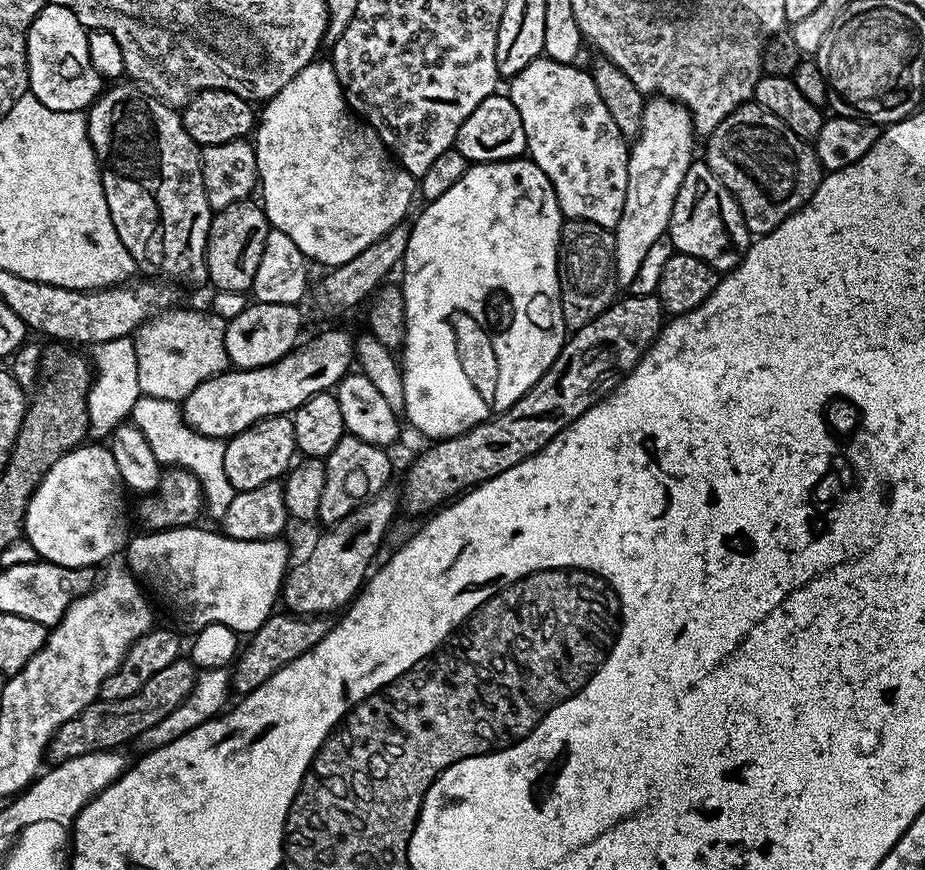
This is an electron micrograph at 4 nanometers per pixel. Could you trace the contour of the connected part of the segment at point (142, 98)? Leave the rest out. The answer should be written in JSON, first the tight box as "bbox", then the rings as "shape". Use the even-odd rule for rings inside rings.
{"bbox":[87,83,214,284],"shape":[[[135,83],[116,84],[112,89],[101,91],[100,95],[87,109],[88,137],[92,143],[92,149],[96,155],[96,160],[100,164],[100,181],[102,190],[106,194],[106,206],[110,210],[110,218],[114,222],[114,230],[118,230],[118,238],[122,238],[122,246],[130,250],[134,258],[137,269],[141,273],[145,272],[145,277],[159,278],[164,282],[177,282],[181,280],[184,284],[200,284],[208,280],[208,231],[212,225],[214,209],[208,205],[206,190],[202,182],[202,170],[200,169],[200,148],[186,134],[186,126],[180,121],[180,112],[171,104],[165,104],[159,96],[137,86]]]}

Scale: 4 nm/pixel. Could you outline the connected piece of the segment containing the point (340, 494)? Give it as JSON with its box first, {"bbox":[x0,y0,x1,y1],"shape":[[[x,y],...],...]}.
{"bbox":[318,434,392,526],"shape":[[[345,434],[334,446],[334,450],[324,460],[326,486],[322,486],[322,502],[318,504],[318,520],[324,526],[336,524],[346,514],[358,510],[377,496],[382,489],[389,487],[392,476],[392,460],[379,444],[362,442],[362,438]]]}

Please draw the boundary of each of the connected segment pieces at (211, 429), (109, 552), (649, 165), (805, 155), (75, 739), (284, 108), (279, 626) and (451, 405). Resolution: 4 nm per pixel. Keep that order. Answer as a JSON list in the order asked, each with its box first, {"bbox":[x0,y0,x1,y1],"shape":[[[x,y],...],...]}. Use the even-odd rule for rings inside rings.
[{"bbox":[182,328,353,441],"shape":[[[332,328],[329,332],[318,333],[313,340],[306,340],[295,350],[286,353],[278,362],[268,364],[264,368],[225,370],[211,376],[209,380],[203,380],[198,386],[194,386],[194,390],[182,401],[185,423],[198,434],[209,436],[215,440],[227,441],[229,438],[237,436],[242,430],[246,430],[251,424],[256,424],[271,416],[291,414],[301,408],[312,396],[317,396],[319,392],[335,389],[336,385],[349,375],[351,368],[348,367],[353,367],[353,337],[351,335],[348,337],[346,333]]]},{"bbox":[23,442,126,568],"shape":[[[85,442],[72,452],[68,452],[42,478],[34,490],[24,515],[23,535],[26,542],[36,551],[41,561],[67,568],[92,568],[103,565],[116,551],[126,544],[124,536],[124,496],[126,489],[120,483],[118,462],[114,462],[111,447],[100,442]]]},{"bbox":[614,98,694,285],"shape":[[[652,98],[645,103],[642,130],[631,141],[628,153],[626,202],[622,206],[622,218],[618,218],[614,229],[617,285],[632,285],[634,274],[638,274],[650,246],[667,233],[678,186],[682,186],[686,170],[694,163],[692,136],[692,115],[681,104],[663,98]]]},{"bbox":[706,102,822,237],"shape":[[[749,102],[738,106],[718,122],[714,131],[707,133],[708,157],[706,163],[718,182],[730,190],[732,197],[744,215],[744,221],[753,237],[766,236],[774,231],[788,216],[794,215],[804,207],[805,202],[814,194],[822,179],[820,160],[816,157],[815,147],[801,140],[794,130],[790,130],[774,114],[770,114],[760,104]]]},{"bbox":[47,658,198,762],"shape":[[[181,658],[170,662],[170,666],[158,670],[138,694],[130,694],[130,698],[114,698],[113,700],[97,699],[90,706],[83,708],[70,722],[62,722],[62,726],[48,743],[47,759],[52,762],[69,760],[70,758],[82,758],[82,754],[94,754],[119,749],[120,744],[128,744],[139,741],[140,735],[150,726],[158,726],[166,714],[178,710],[182,702],[194,690],[194,682],[198,675],[198,669],[191,659]]]},{"bbox":[254,58,418,266],"shape":[[[317,58],[302,70],[298,70],[298,74],[294,74],[294,78],[290,78],[290,82],[286,82],[286,86],[282,86],[282,90],[278,90],[278,94],[267,101],[263,108],[264,113],[262,111],[259,113],[258,123],[254,129],[258,192],[259,195],[264,195],[262,207],[268,215],[269,225],[282,230],[282,234],[289,236],[294,241],[294,246],[298,246],[298,250],[302,250],[302,254],[307,256],[309,261],[316,263],[317,260],[320,264],[328,264],[324,266],[350,262],[350,258],[354,258],[354,254],[362,254],[362,250],[366,250],[366,246],[370,246],[375,240],[381,240],[390,229],[395,228],[405,219],[404,215],[407,214],[408,207],[412,204],[412,196],[414,200],[418,192],[417,177],[411,176],[394,159],[387,146],[381,142],[380,135],[373,128],[368,127],[363,119],[354,115],[352,109],[348,107],[348,101],[344,99],[344,87],[338,82],[338,74],[332,69],[331,63],[327,59]]]},{"bbox":[230,614,330,694],"shape":[[[273,614],[268,621],[254,633],[247,637],[248,645],[243,645],[242,651],[234,661],[234,667],[230,672],[230,688],[233,693],[247,694],[253,692],[266,678],[270,678],[282,666],[294,662],[302,654],[309,652],[322,638],[326,638],[330,624],[323,615],[298,616],[295,614]],[[236,668],[236,669],[235,669]]]},{"bbox":[402,158,566,441],"shape":[[[517,158],[515,160],[499,160],[493,164],[473,163],[442,194],[442,198],[427,201],[423,205],[424,213],[416,220],[416,225],[411,225],[408,234],[406,254],[402,261],[402,287],[404,290],[404,309],[406,310],[406,334],[402,345],[402,390],[404,391],[403,415],[424,436],[429,436],[429,441],[445,440],[470,431],[483,420],[489,420],[498,412],[504,412],[518,398],[525,396],[529,390],[550,370],[550,366],[558,358],[566,339],[566,329],[562,318],[560,305],[560,279],[556,269],[556,251],[560,248],[560,225],[562,213],[560,203],[554,194],[554,186],[546,174],[530,158]]]}]

